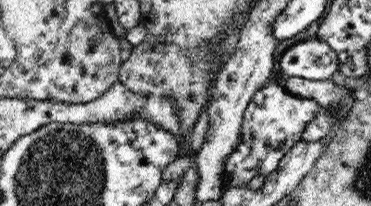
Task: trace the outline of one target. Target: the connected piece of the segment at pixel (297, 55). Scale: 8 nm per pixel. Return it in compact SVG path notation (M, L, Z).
M307 40L291 46L281 58L281 70L287 76L299 76L317 82L329 82L339 71L337 53L318 40Z

